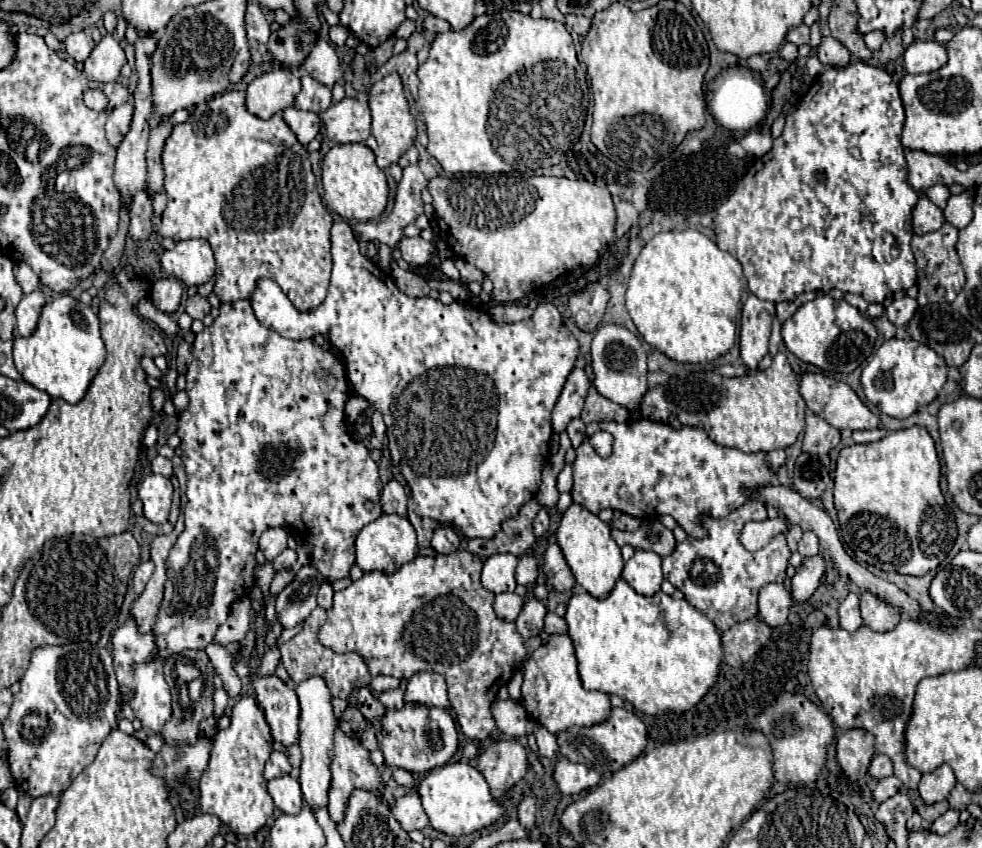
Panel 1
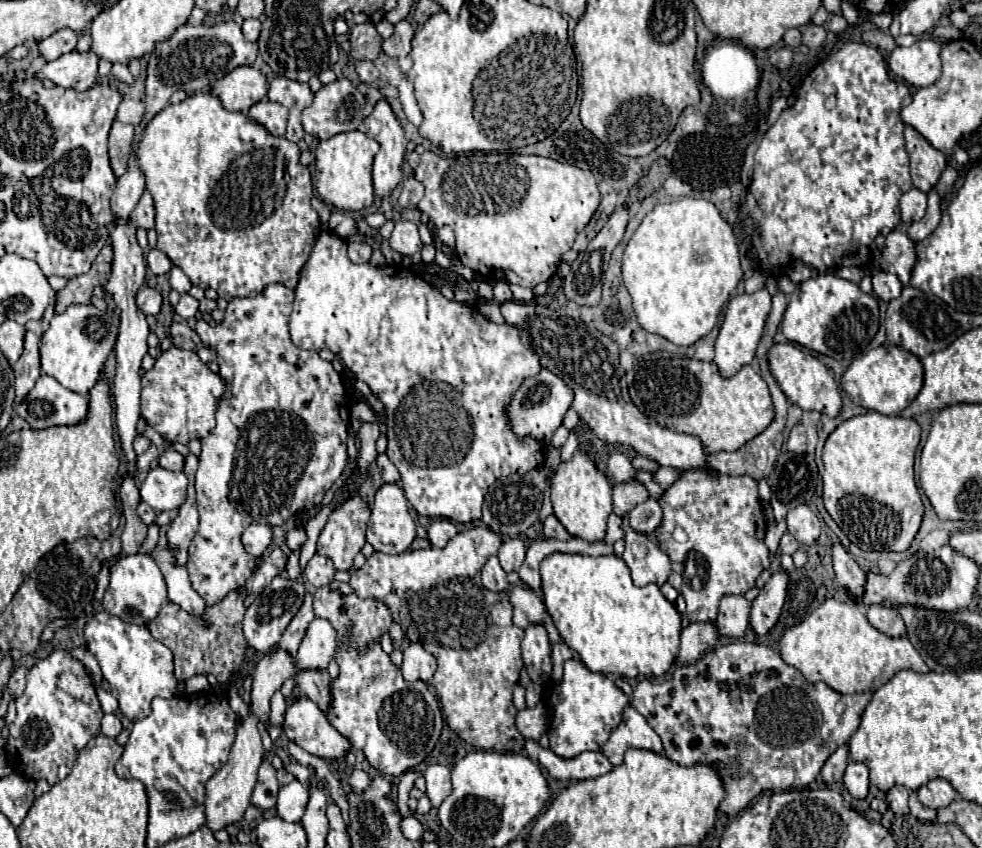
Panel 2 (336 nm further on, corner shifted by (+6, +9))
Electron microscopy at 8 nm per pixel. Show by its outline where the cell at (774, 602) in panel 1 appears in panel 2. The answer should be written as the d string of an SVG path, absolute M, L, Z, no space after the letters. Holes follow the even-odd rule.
M725 595L715 619L717 633L721 637L743 637L749 627L749 609L751 603L743 595Z

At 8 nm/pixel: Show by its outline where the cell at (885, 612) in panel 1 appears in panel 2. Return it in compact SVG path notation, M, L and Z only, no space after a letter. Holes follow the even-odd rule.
M871 605L867 609L867 619L875 629L889 637L901 637L905 633L905 623L891 605Z

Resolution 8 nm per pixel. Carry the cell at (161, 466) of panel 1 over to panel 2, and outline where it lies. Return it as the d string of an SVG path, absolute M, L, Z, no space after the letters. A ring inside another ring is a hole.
M165 449L159 457L159 465L163 469L169 469L169 471L183 471L183 455L179 455L175 449Z

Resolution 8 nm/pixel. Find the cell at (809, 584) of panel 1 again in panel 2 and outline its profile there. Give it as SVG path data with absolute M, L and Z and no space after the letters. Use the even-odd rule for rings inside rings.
M783 569L773 573L769 583L759 591L755 601L751 603L749 625L755 631L755 635L759 635L759 637L767 635L773 629L773 625L777 623L783 603L785 603L787 581L789 581L789 577Z

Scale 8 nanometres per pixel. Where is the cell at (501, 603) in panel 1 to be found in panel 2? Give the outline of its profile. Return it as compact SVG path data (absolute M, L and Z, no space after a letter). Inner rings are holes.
M517 585L509 591L511 597L511 605L513 605L513 623L521 629L529 627L529 625L537 625L545 621L547 611L543 601L525 585Z

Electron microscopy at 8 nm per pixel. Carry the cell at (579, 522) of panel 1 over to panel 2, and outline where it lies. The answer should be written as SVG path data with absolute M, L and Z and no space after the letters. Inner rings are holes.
M575 451L569 461L561 461L551 477L551 503L553 513L565 525L571 535L577 535L585 541L601 541L607 529L607 517L611 515L613 485L603 471L597 469L595 459L589 451Z

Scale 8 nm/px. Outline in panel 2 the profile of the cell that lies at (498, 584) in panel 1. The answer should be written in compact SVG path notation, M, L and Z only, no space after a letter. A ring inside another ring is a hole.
M489 557L489 561L483 565L483 585L493 593L509 589L507 573L501 569L497 557Z

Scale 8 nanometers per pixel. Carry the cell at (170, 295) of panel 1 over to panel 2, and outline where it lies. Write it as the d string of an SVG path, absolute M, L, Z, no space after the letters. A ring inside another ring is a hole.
M141 287L137 293L137 307L145 313L145 315L157 315L161 309L161 293L151 289L151 287Z

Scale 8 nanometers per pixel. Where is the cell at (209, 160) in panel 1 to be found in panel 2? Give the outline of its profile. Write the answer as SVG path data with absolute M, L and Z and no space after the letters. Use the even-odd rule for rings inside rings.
M195 93L177 105L167 105L163 111L159 111L147 123L147 127L143 131L143 139L137 147L137 163L145 175L147 191L151 193L151 197L155 201L157 249L161 249L173 261L173 265L181 267L193 285L197 285L201 289L211 287L219 293L219 297L223 297L227 301L233 297L255 297L271 283L283 283L289 289L297 287L299 271L305 265L305 261L317 241L321 223L319 223L319 215L311 207L311 197L313 197L311 175L309 175L309 169L299 163L299 147L295 143L289 143L285 137L269 135L265 131L265 127L249 121L245 113L227 111L217 97L213 97L209 93Z

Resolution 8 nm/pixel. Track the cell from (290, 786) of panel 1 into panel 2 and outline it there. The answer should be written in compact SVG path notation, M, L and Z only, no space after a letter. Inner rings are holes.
M293 779L289 785L281 787L279 799L277 799L277 813L281 819L299 823L305 807L309 801L309 789L305 789L297 779Z

